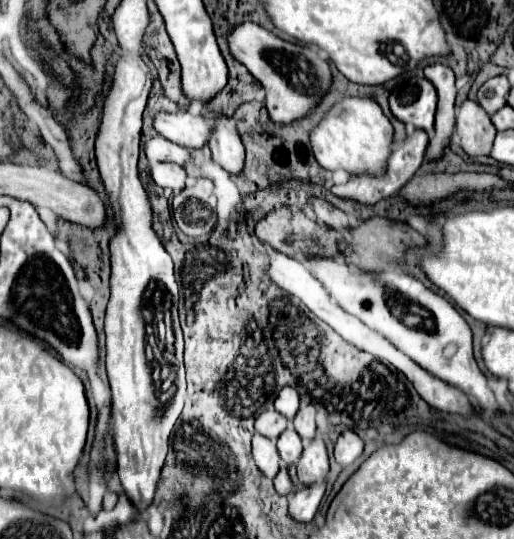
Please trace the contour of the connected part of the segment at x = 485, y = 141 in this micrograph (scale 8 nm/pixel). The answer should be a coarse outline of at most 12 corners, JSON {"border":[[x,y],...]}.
{"border":[[471,99],[455,107],[467,155],[489,155],[495,127]]}

